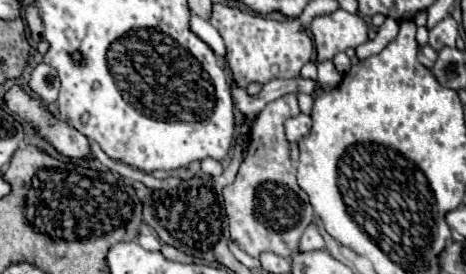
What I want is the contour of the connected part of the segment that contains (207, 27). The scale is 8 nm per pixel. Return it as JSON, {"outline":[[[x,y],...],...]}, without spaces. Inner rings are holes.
{"outline":[[[193,16],[193,18],[191,18],[191,30],[193,30],[203,42],[207,42],[219,58],[225,56],[223,38],[219,36],[219,32],[217,32],[207,20],[203,20],[203,18],[199,18],[199,16]]]}

